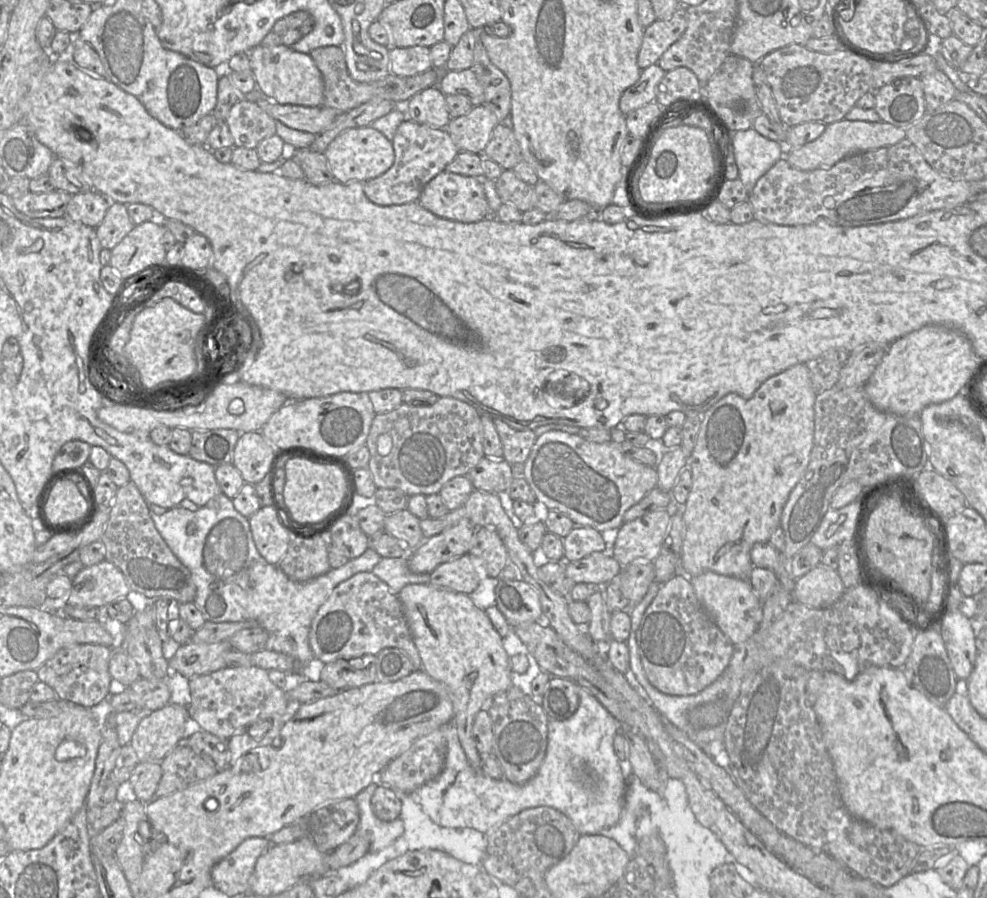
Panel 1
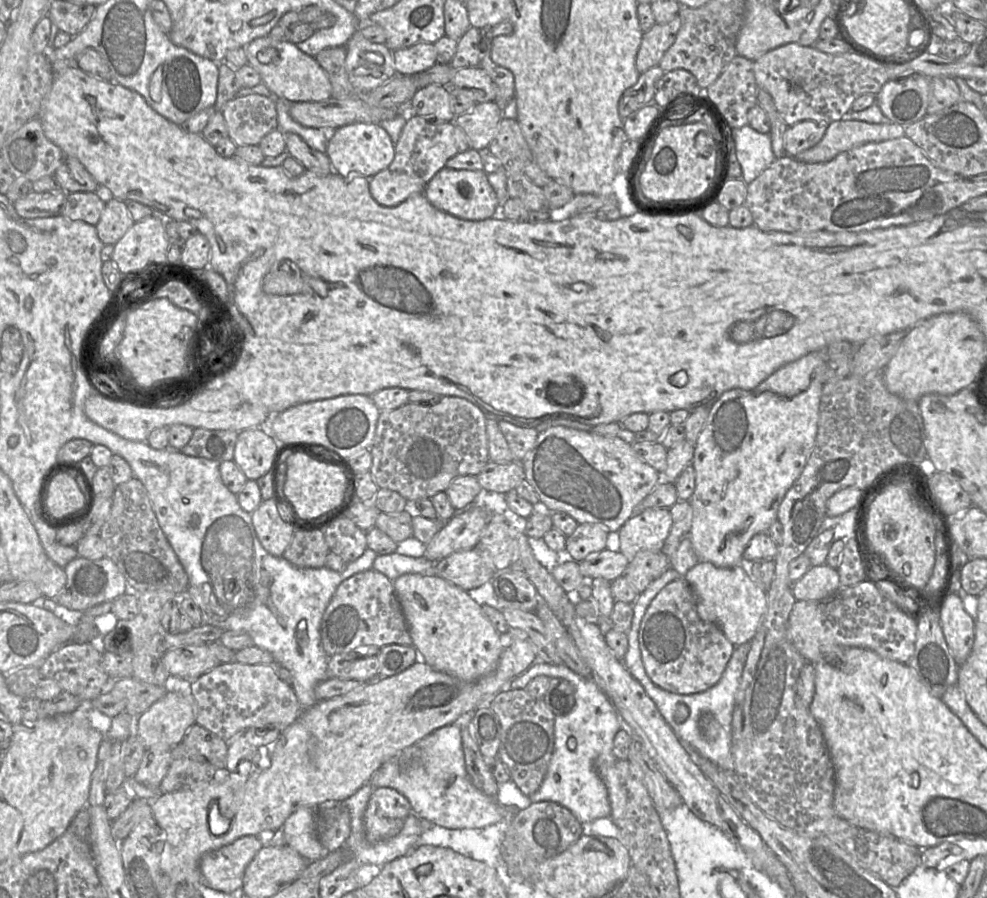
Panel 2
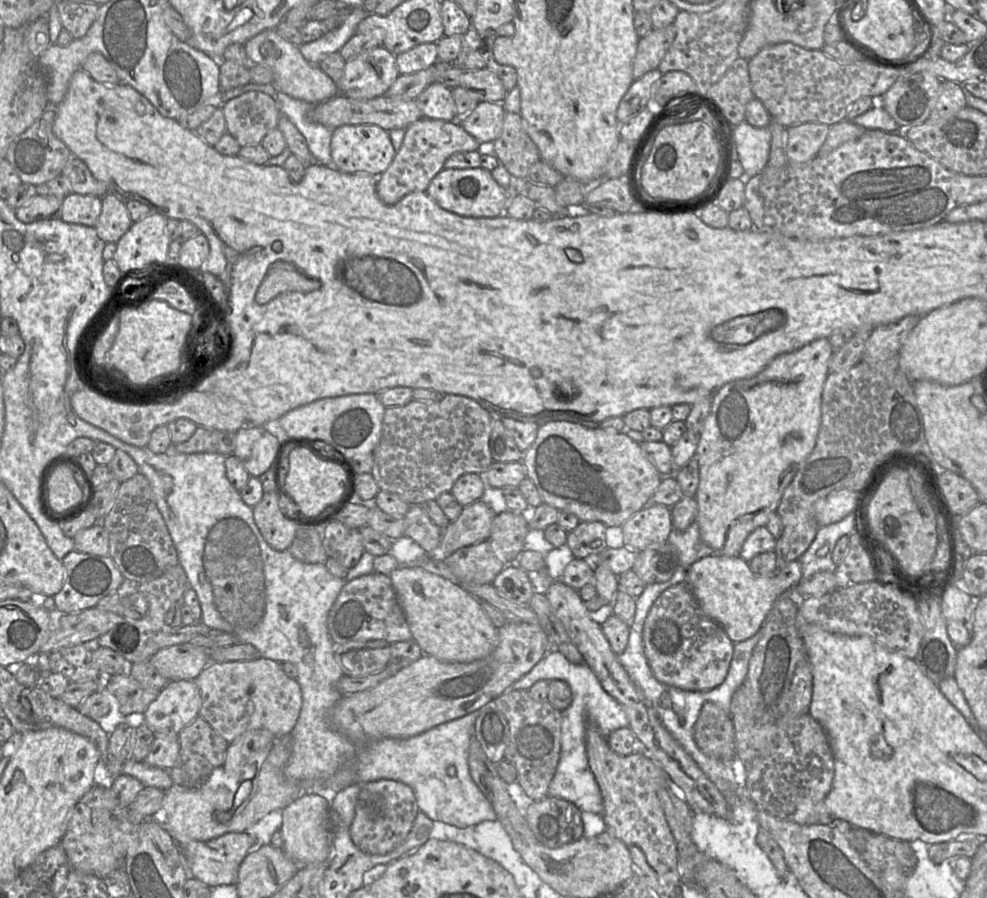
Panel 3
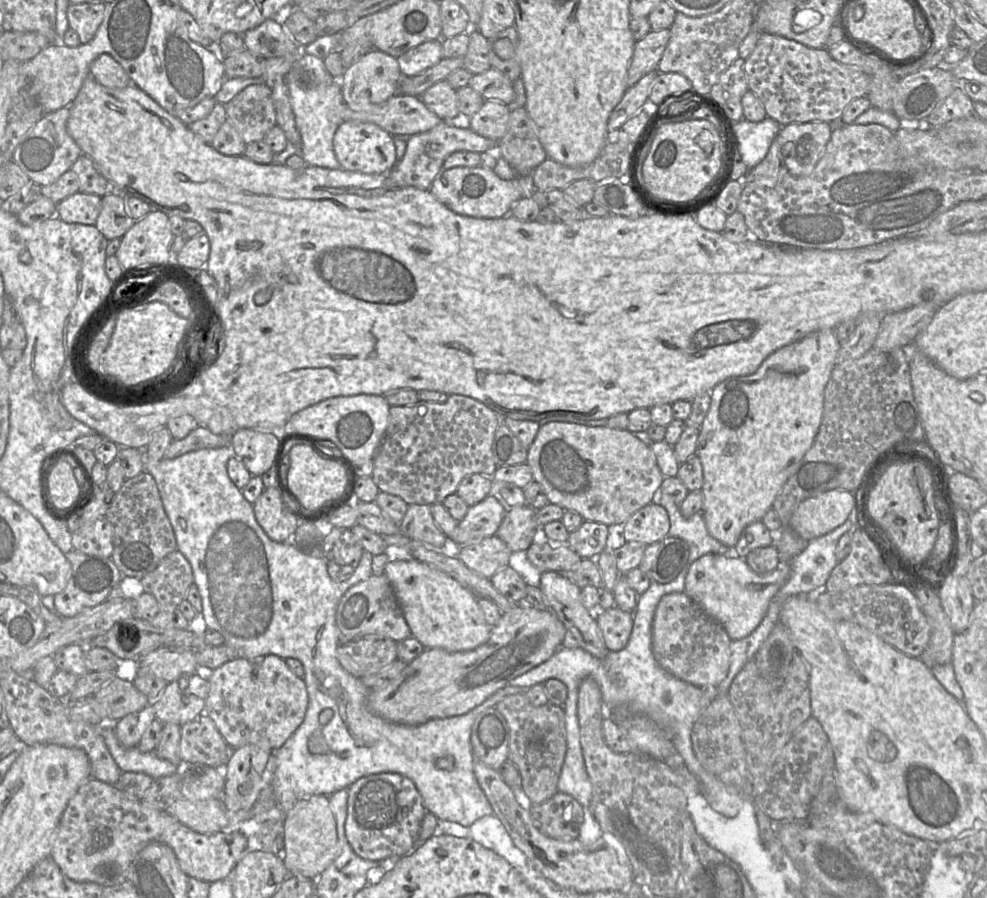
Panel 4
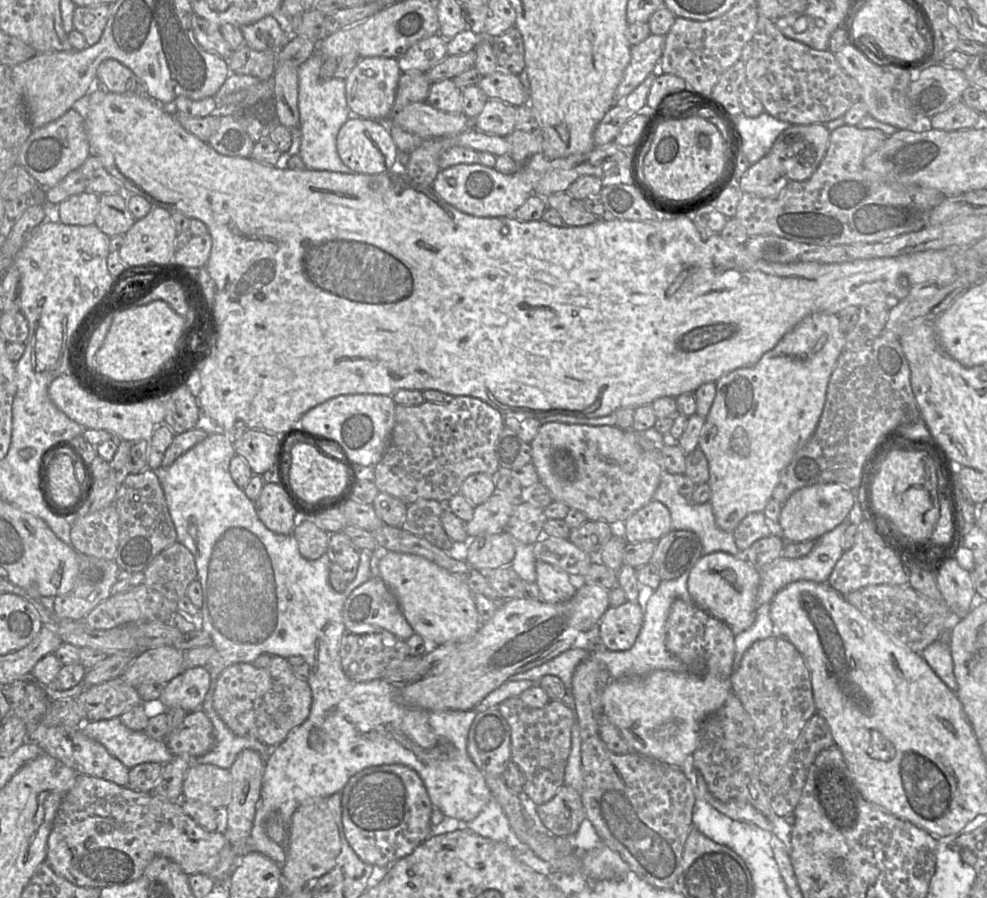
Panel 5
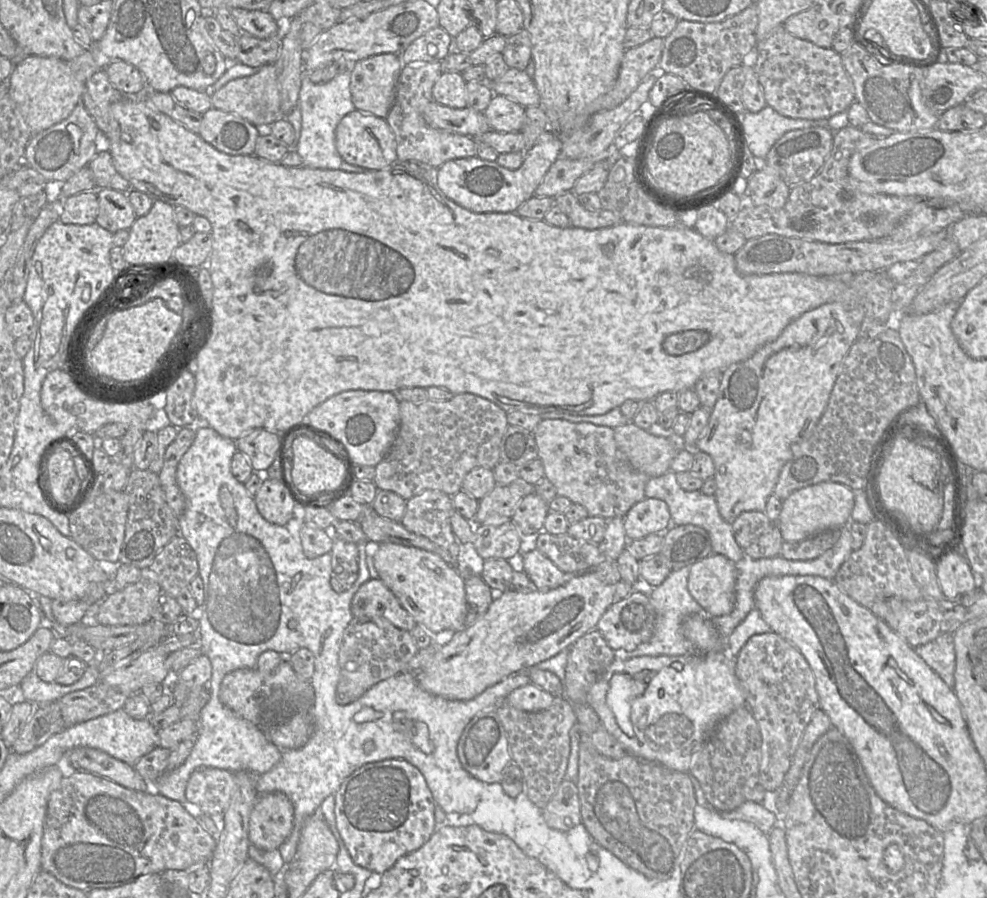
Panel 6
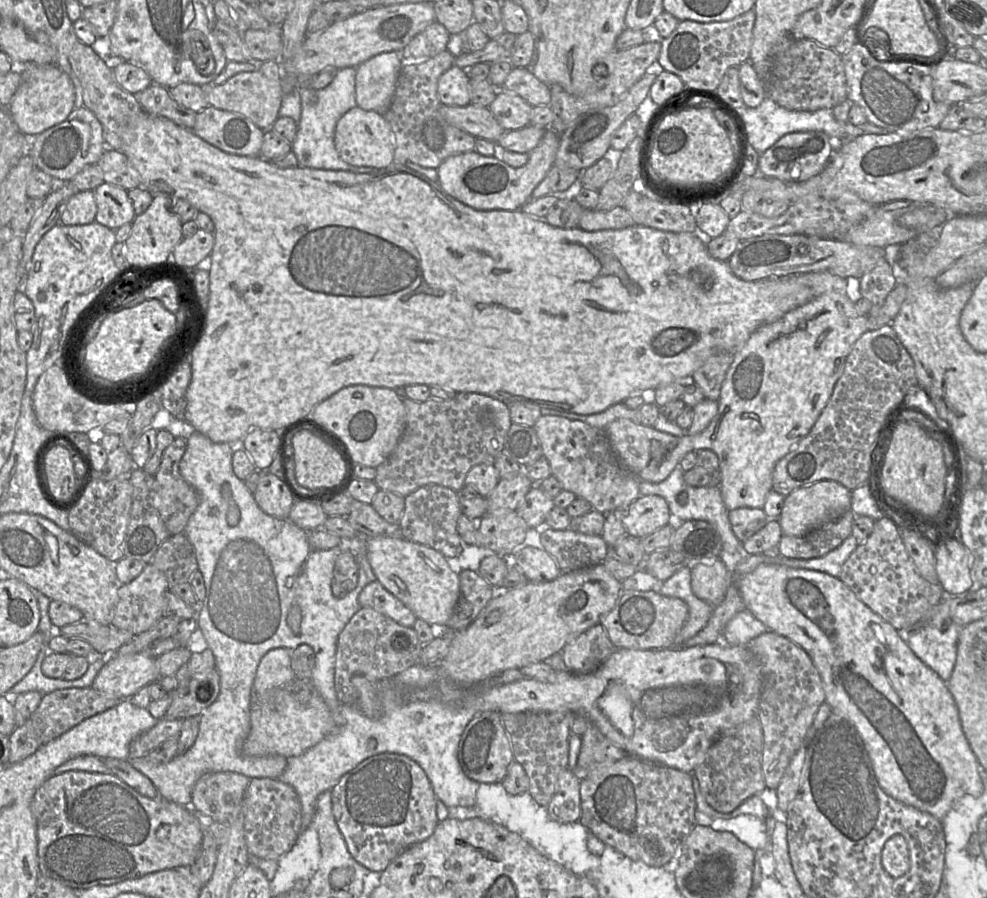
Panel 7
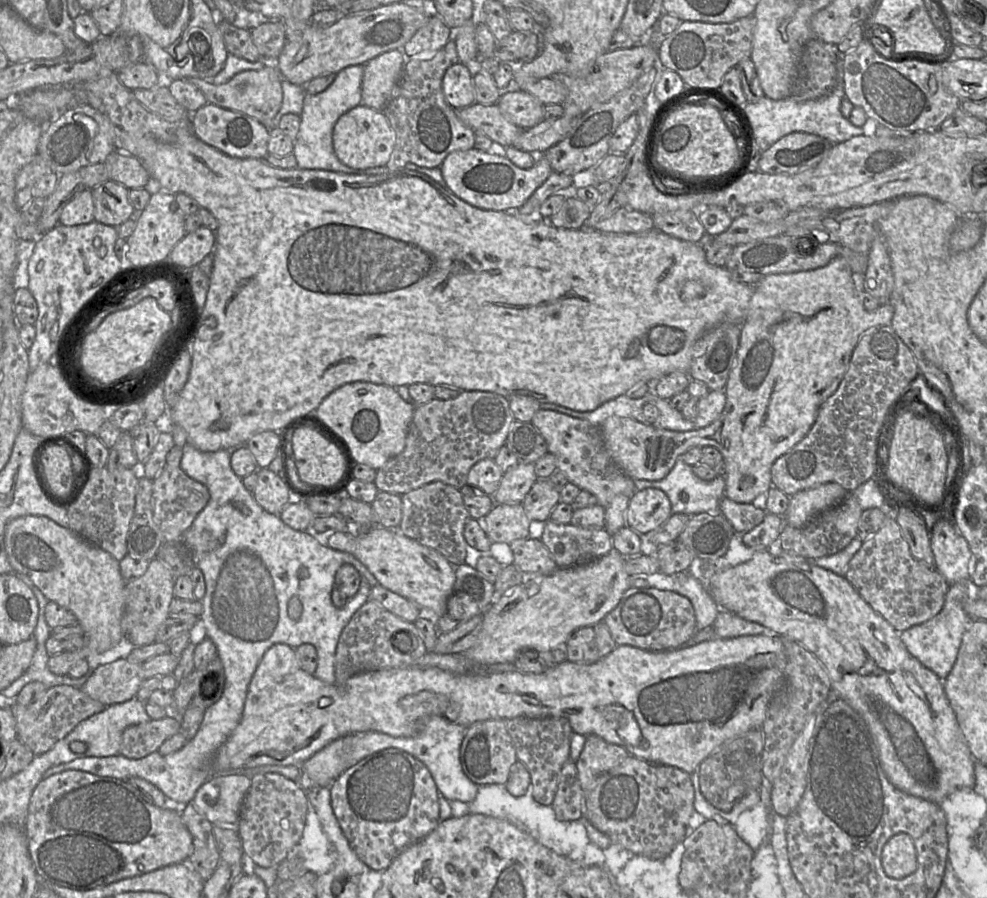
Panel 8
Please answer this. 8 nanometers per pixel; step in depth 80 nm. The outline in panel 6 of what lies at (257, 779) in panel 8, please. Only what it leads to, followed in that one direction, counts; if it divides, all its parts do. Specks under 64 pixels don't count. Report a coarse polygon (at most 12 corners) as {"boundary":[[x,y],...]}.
{"boundary":[[281,792],[259,794],[249,842],[278,849],[290,835],[294,806]]}

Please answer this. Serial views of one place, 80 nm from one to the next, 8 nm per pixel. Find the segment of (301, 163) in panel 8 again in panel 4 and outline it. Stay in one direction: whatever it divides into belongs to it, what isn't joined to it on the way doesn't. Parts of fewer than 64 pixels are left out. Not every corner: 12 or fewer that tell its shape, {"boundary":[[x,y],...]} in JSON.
{"boundary":[[302,53],[285,76],[306,166],[340,169],[340,79]]}

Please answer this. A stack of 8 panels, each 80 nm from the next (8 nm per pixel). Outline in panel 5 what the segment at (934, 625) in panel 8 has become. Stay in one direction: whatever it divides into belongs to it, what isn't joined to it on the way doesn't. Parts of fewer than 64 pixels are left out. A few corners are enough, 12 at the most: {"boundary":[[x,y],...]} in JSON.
{"boundary":[[947,634],[920,655],[948,688],[957,682]]}

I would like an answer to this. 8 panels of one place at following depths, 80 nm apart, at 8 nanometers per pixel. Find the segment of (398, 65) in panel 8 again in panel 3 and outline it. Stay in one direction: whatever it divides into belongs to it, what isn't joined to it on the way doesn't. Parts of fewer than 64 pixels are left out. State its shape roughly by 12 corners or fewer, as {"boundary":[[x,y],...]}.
{"boundary":[[378,46],[348,60],[339,94],[384,95],[399,76]]}

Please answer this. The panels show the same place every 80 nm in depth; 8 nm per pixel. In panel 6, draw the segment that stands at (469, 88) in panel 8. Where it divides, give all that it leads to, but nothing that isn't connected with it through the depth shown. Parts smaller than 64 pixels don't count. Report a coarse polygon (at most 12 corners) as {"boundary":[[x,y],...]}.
{"boundary":[[444,72],[432,89],[441,105],[468,107],[459,72]]}

